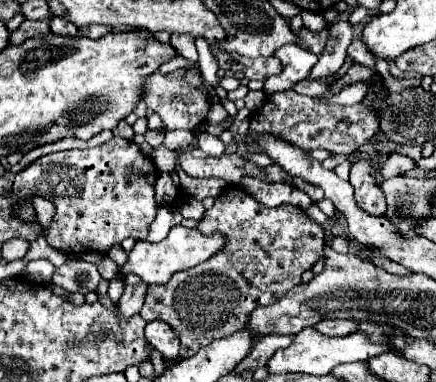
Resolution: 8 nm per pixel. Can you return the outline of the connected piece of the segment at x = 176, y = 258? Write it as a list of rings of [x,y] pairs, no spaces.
[[[173,226],[171,232],[167,234],[165,240],[161,242],[147,242],[147,240],[137,240],[133,250],[129,252],[129,260],[125,266],[119,268],[117,280],[125,280],[127,274],[137,274],[145,284],[167,284],[175,272],[193,268],[195,264],[205,262],[211,258],[219,248],[223,248],[225,240],[221,234],[213,236],[203,236],[195,228],[183,228],[183,226]]]

